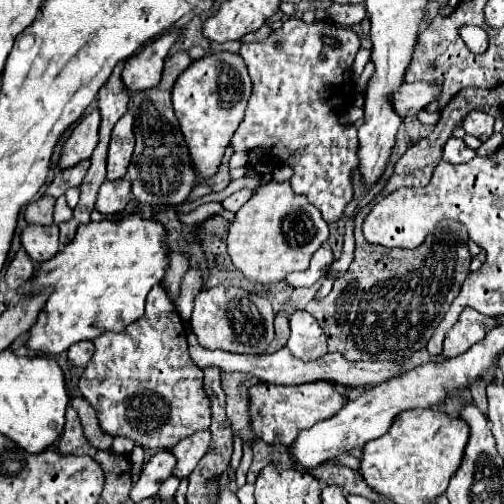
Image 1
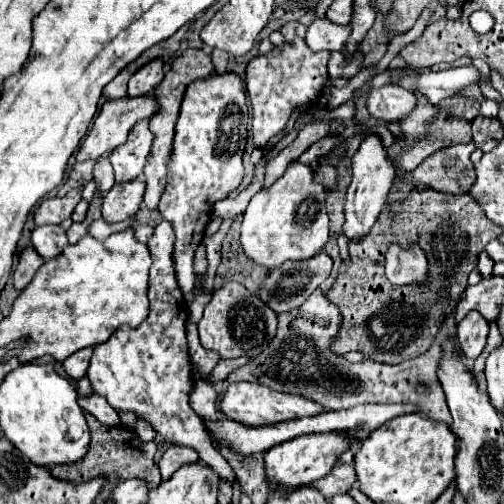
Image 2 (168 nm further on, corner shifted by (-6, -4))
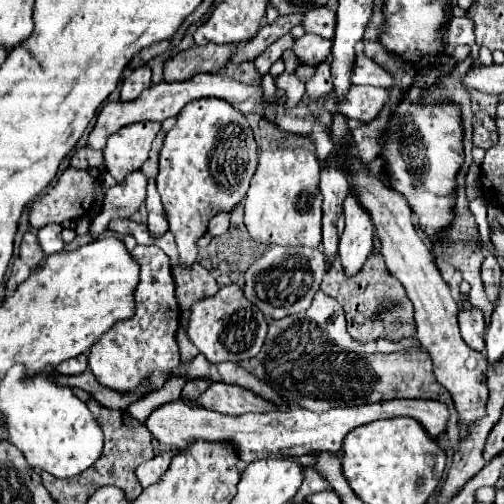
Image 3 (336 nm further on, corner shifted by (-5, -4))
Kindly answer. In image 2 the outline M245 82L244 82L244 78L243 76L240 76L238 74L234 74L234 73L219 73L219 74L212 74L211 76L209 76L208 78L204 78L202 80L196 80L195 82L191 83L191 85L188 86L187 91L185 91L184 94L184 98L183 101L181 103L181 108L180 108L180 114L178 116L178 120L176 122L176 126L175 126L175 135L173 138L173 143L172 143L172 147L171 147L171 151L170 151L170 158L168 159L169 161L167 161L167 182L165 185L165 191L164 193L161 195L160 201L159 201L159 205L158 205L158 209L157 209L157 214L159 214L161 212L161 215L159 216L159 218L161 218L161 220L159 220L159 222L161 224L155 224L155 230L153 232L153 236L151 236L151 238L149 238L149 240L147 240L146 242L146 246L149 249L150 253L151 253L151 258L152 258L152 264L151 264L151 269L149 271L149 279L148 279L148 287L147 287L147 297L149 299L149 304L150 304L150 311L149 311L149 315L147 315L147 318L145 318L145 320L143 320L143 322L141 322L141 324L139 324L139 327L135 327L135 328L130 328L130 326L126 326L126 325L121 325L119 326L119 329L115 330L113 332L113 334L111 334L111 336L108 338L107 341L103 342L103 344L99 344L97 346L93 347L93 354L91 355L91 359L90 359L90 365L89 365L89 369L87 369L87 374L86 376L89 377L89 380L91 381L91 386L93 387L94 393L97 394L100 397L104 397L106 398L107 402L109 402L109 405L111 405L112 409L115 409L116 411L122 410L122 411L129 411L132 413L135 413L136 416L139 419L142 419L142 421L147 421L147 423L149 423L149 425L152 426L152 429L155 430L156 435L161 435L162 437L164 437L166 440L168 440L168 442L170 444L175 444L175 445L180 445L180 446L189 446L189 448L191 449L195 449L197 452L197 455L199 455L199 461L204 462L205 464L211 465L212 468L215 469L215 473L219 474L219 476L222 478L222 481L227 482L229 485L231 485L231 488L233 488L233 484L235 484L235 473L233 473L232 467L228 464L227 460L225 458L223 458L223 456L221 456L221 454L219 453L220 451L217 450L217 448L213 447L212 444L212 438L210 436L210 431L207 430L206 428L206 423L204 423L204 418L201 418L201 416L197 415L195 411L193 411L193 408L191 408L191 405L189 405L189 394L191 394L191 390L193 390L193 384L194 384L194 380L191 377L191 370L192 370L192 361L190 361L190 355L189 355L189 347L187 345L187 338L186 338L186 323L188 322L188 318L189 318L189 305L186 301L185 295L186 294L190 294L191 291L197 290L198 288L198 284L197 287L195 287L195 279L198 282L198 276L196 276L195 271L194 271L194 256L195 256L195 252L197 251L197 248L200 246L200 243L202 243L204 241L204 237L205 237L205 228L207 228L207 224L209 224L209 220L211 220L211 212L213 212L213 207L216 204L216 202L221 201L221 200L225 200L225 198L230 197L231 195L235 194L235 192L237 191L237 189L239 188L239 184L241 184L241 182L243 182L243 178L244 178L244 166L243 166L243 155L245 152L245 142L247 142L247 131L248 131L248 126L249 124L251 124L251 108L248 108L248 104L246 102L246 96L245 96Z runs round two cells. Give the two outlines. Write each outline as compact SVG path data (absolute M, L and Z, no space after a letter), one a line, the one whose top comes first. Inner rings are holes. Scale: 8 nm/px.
M219 73L219 74L212 74L211 76L209 76L208 78L204 78L202 80L196 80L195 82L191 83L191 85L188 86L187 91L185 91L184 94L184 98L183 101L181 103L181 108L180 108L180 114L178 116L178 120L176 122L176 126L175 126L175 135L173 138L173 143L172 143L172 147L171 147L171 151L170 151L170 158L168 159L169 161L167 161L167 182L165 185L165 191L164 193L161 195L160 201L159 201L159 205L158 205L158 209L157 209L157 214L159 214L161 212L161 215L159 216L159 218L161 219L165 219L165 221L169 222L170 224L172 224L173 226L173 230L174 230L174 234L175 234L175 242L174 242L174 250L173 250L173 261L174 261L174 270L175 270L175 277L177 277L177 284L179 284L179 289L183 291L183 295L186 294L190 294L191 291L197 290L198 288L198 284L197 287L195 287L195 279L198 282L198 276L196 276L195 271L194 271L194 256L195 256L195 252L197 251L197 248L200 246L200 243L202 243L204 241L204 237L205 237L205 228L207 228L207 224L209 224L209 220L211 220L211 212L213 212L213 207L216 204L216 202L221 201L221 200L225 200L225 198L230 197L231 195L235 194L235 192L237 191L237 189L239 188L239 184L241 184L241 182L243 182L243 178L244 178L244 166L243 166L243 155L245 152L245 142L247 142L247 131L248 131L248 126L249 124L251 124L251 108L248 108L248 104L246 102L246 96L245 96L245 82L244 82L244 78L243 76L240 76L238 74L234 74L234 73Z
M165 219L159 222L161 224L155 224L153 236L146 242L152 258L147 287L149 315L139 327L121 325L107 341L94 346L86 376L91 381L94 393L106 398L112 409L135 413L139 419L152 426L156 435L161 435L170 444L195 449L199 461L211 465L222 481L233 488L236 478L232 467L220 451L213 447L204 418L197 415L189 405L189 394L194 384L186 338L189 305L175 277L173 226Z

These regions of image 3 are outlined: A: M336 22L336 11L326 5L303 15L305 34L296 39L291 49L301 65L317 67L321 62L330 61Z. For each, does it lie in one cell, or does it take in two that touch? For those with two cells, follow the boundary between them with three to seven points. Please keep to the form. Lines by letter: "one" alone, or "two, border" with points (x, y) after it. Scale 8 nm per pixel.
A: two, border (305, 33), (312, 31), (332, 39)

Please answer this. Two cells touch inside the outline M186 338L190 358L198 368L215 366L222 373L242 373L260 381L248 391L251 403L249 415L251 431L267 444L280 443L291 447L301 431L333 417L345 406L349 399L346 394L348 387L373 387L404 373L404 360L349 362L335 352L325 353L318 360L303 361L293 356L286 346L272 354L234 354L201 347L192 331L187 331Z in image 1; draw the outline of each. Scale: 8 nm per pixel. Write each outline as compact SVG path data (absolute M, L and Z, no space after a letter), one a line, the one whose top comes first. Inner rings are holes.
M187 331L186 338L190 358L198 368L207 369L211 366L217 367L222 373L242 373L245 376L257 378L260 382L279 386L292 386L316 381L331 381L337 385L348 387L373 387L396 378L404 373L404 360L390 361L354 361L349 362L343 355L335 353L325 353L318 360L303 361L293 356L286 346L272 354L234 354L226 350L207 350L198 344L197 337L192 331Z
M316 381L292 386L279 386L260 382L249 388L251 431L267 444L282 444L291 447L303 430L318 422L333 417L345 406L349 395L345 385L331 381Z

